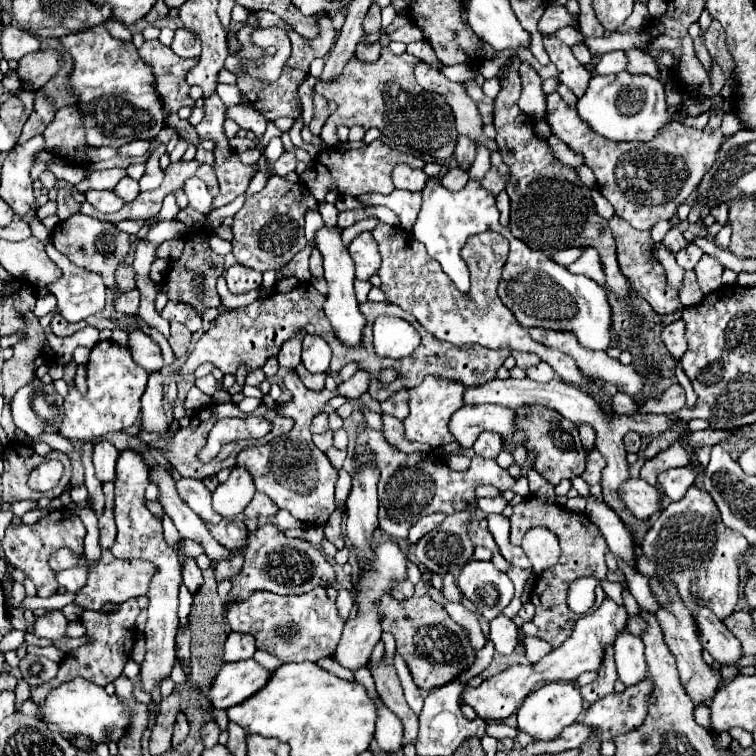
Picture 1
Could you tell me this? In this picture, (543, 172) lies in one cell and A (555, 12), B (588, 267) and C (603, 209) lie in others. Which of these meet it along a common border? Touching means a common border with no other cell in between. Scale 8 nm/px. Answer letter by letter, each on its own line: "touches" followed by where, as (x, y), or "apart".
A: apart
B: touches (600, 260)
C: touches (595, 207)

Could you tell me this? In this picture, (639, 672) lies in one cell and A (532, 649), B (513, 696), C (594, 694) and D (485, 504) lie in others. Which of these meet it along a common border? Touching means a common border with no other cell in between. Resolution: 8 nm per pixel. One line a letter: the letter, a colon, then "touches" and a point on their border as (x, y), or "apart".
A: apart
B: touches (616, 634)
C: touches (614, 660)
D: apart

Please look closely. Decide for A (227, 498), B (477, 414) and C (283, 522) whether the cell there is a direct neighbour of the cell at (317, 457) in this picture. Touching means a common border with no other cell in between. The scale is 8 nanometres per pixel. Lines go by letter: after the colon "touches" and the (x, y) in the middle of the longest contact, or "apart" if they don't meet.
A: touches (250, 475)
B: apart
C: touches (296, 516)

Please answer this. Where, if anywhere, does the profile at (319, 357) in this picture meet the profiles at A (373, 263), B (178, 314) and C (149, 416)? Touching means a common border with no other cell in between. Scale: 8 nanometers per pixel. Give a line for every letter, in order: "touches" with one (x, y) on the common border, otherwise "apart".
A: apart
B: apart
C: apart

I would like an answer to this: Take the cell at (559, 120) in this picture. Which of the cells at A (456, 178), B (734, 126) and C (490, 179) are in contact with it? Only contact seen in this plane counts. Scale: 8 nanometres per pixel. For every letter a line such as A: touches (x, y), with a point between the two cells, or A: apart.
A: apart
B: touches (722, 132)
C: apart

